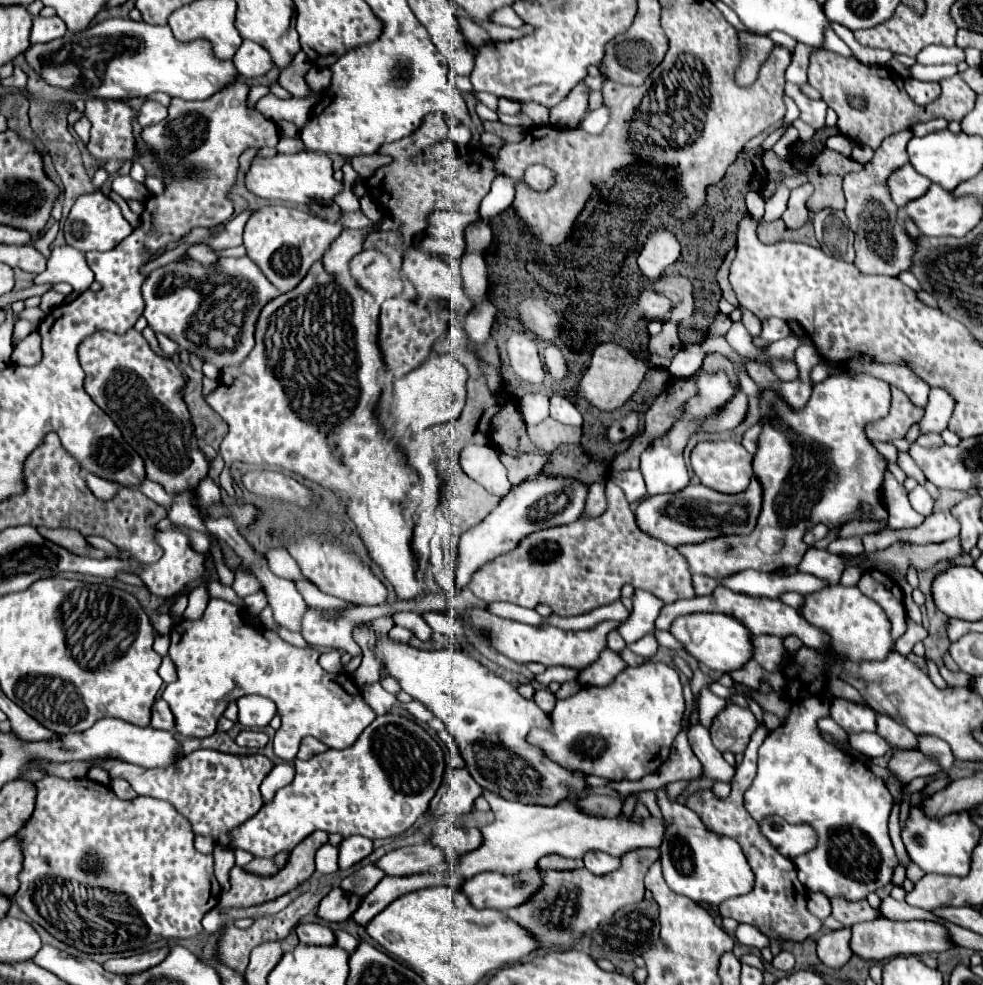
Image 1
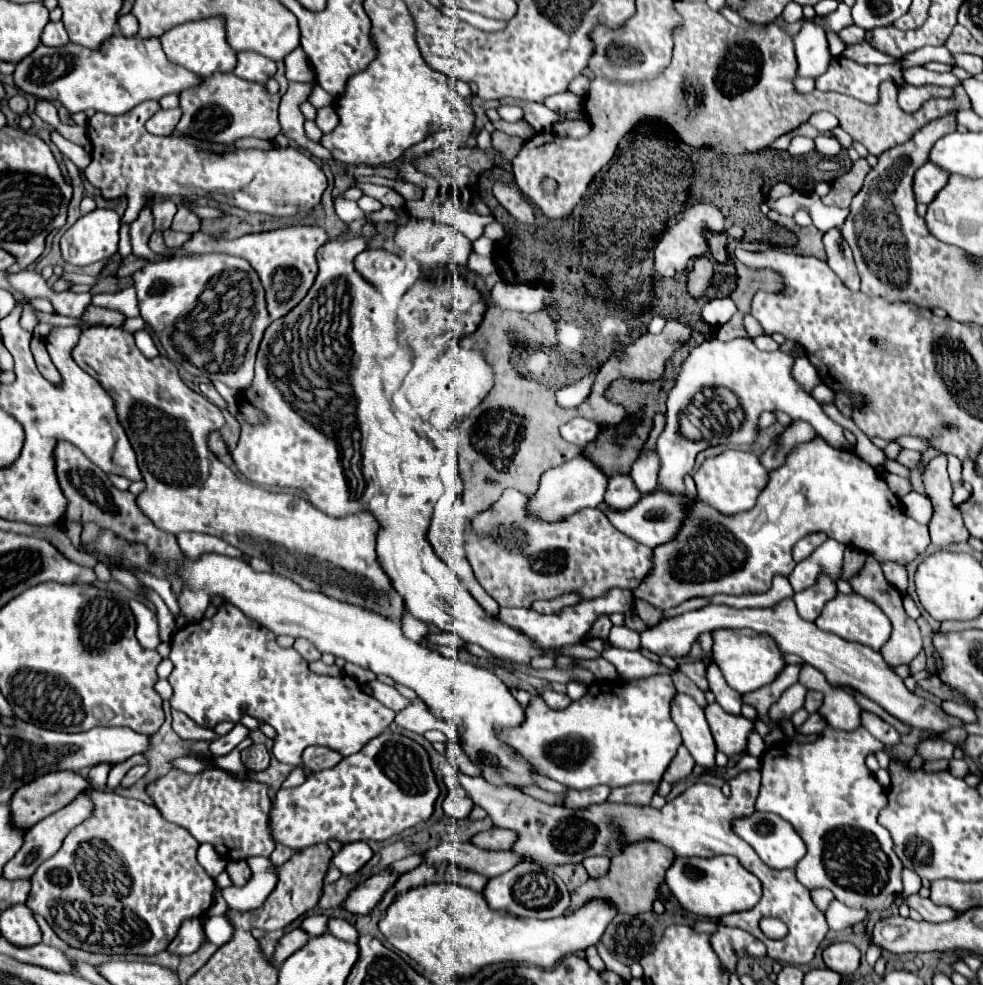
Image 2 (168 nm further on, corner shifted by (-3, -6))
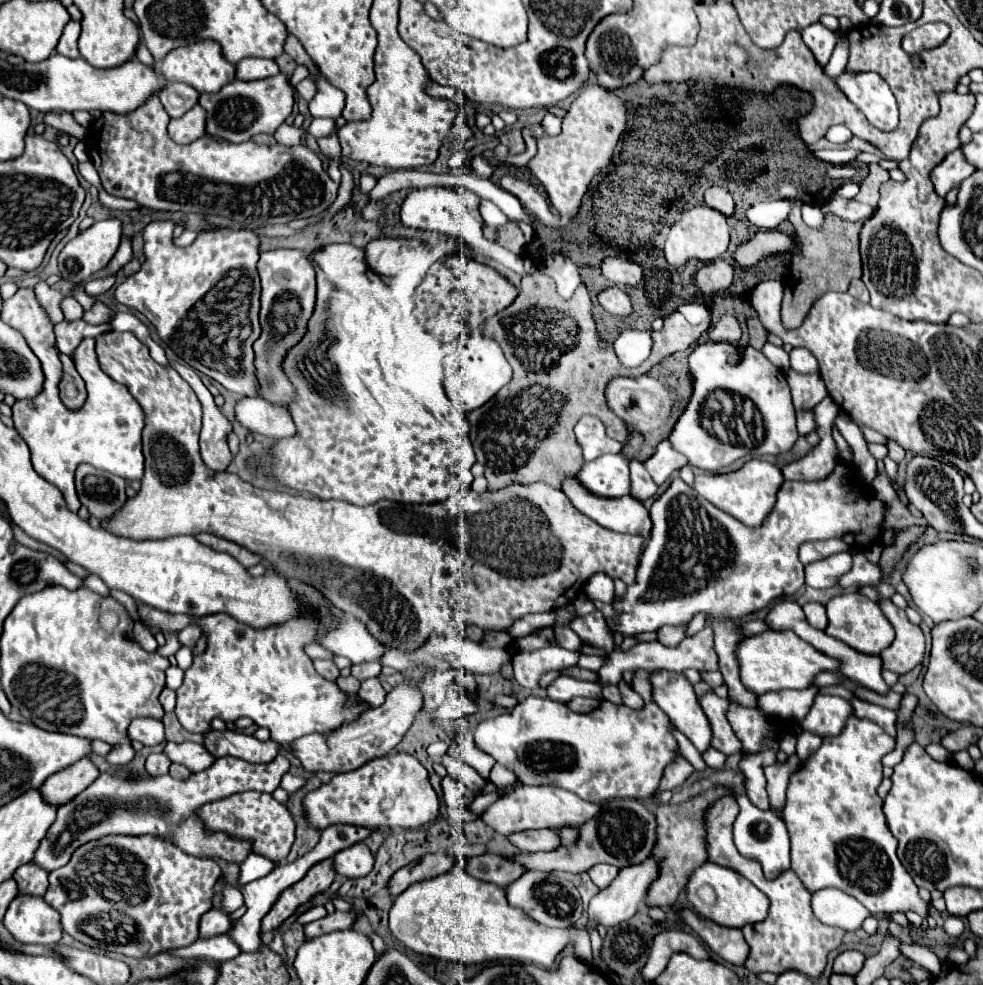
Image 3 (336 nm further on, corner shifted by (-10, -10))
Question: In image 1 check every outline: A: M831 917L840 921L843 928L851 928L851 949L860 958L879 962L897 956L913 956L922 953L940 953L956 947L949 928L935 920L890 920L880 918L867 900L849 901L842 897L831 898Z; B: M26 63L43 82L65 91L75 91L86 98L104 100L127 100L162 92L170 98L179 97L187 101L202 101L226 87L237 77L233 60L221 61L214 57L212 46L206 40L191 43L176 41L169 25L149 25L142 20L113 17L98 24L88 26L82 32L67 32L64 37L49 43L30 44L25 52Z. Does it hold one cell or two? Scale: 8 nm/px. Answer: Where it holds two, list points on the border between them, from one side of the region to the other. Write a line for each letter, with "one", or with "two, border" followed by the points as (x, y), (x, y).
A: two, border (879, 918), (856, 922), (850, 927)
B: one

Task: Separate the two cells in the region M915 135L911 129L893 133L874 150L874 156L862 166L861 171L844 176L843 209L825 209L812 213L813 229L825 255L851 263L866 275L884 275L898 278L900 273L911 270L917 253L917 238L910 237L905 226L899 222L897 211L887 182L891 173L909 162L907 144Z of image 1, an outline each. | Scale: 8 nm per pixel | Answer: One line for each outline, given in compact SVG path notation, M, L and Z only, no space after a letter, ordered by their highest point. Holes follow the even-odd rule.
M905 129L898 133L893 133L882 141L880 147L874 150L874 156L862 166L861 171L850 172L844 176L843 192L845 195L845 205L843 212L846 214L848 226L854 233L855 259L853 265L866 275L884 275L886 277L898 278L900 273L911 270L913 258L917 253L917 238L910 237L905 226L899 222L897 211L899 207L894 204L890 192L887 189L887 182L891 173L898 170L909 162L907 144L915 135L911 129Z
M825 209L812 213L813 229L825 255L853 264L854 233L842 209Z

